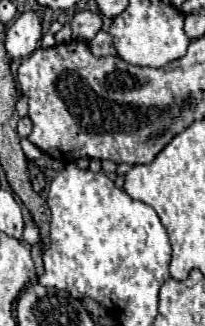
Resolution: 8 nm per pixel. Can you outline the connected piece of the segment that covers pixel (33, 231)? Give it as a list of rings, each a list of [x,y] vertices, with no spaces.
[[[30,220],[26,226],[24,226],[24,234],[22,234],[22,242],[24,244],[38,244],[40,242],[40,230],[38,230],[38,224],[34,220]]]

